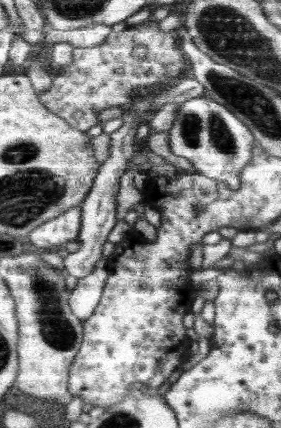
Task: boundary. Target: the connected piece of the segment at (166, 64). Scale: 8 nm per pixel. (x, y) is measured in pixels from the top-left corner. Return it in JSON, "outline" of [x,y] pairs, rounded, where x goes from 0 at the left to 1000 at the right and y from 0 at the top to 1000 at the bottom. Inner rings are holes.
{"outline":[[[537,44],[498,58],[452,63],[420,77],[395,72],[377,96],[356,105],[260,112],[256,147],[228,152],[221,171],[189,178],[178,208],[139,222],[139,231],[260,301],[310,311],[313,301],[342,292],[349,259],[456,243],[495,227],[477,217],[480,203],[541,210],[541,201],[648,185],[662,133],[658,124],[626,110],[623,84],[612,72],[577,72],[562,54]],[[488,105],[520,110],[516,133],[473,129],[473,114]]]}

